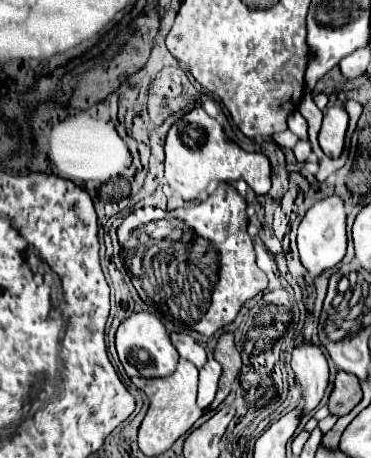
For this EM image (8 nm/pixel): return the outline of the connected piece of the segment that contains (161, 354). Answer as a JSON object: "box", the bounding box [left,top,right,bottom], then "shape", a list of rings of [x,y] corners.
{"box":[116,312,176,378],"shape":[[[150,312],[132,314],[128,320],[120,324],[116,332],[116,350],[130,378],[166,378],[176,370],[176,348],[172,346],[164,324]]]}

